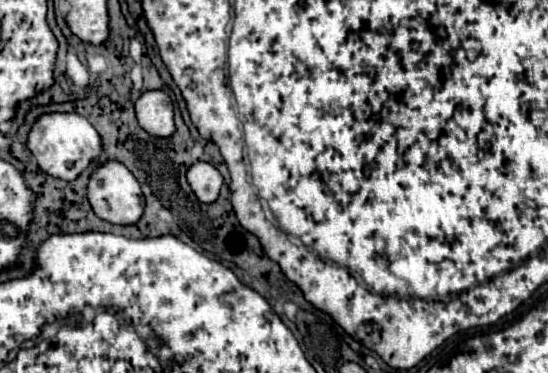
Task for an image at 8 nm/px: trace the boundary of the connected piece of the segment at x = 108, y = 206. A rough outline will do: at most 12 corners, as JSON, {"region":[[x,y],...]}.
{"region":[[120,162],[90,176],[88,200],[110,224],[136,224],[146,206]]}

